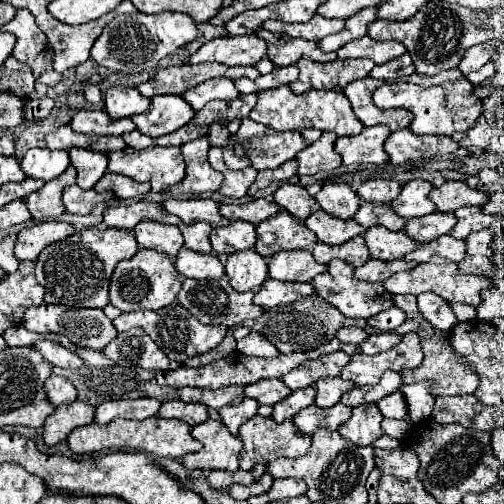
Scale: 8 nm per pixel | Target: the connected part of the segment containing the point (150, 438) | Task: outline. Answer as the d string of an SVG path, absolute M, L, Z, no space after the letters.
M149 417L143 421L127 421L127 419L115 419L107 427L99 427L97 423L77 427L67 437L69 449L73 455L95 455L105 451L149 451L155 457L183 457L187 453L201 451L201 443L191 437L191 427L177 419L161 419L161 417Z

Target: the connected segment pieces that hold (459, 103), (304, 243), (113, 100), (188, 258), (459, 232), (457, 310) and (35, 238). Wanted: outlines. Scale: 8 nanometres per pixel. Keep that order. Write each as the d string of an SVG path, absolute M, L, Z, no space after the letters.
M459 79L455 83L443 83L437 87L427 87L427 89L405 83L405 81L383 83L373 93L373 103L379 109L401 107L401 109L411 111L415 115L411 123L411 131L417 135L449 135L451 137L457 131L471 129L483 111L481 99L473 95L473 85L467 79Z
M279 211L275 217L257 225L255 251L263 257L271 257L279 251L309 249L313 243L317 243L315 233L307 231L307 227L297 223L287 211Z
M111 87L105 93L105 111L113 119L131 117L149 109L149 99L143 97L135 87Z
M183 247L175 257L175 267L181 277L199 279L199 281L215 281L225 275L225 267L215 255L203 255Z
M461 207L455 211L457 225L451 229L455 239L465 239L473 231L481 231L493 223L493 215L483 213L479 207Z
M451 303L451 309L453 309L453 313L457 315L457 319L459 321L471 321L471 319L475 319L475 307L471 307L471 305L467 305L467 303Z
M49 221L49 223L35 223L25 227L17 235L15 243L15 257L19 261L35 261L37 255L51 243L61 241L73 235L73 227L63 221Z

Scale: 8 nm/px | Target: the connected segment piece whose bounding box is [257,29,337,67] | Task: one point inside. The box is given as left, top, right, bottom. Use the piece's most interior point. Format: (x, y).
(281, 49)

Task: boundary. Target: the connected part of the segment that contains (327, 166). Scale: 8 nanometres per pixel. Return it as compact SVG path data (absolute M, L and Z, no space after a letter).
M325 131L319 141L309 145L307 149L303 149L297 155L297 161L299 161L297 173L299 175L313 175L313 173L319 173L319 171L337 169L341 165L341 159L339 159L339 153L333 147L335 139L337 139L335 133Z

